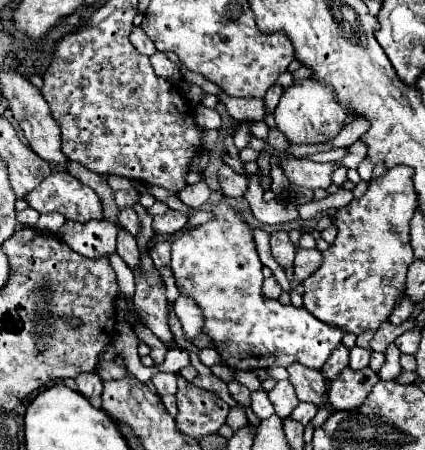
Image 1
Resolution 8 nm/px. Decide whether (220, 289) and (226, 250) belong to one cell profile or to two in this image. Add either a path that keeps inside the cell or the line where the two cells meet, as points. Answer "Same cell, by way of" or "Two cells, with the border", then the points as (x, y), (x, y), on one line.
Same cell, by way of (230, 270)

